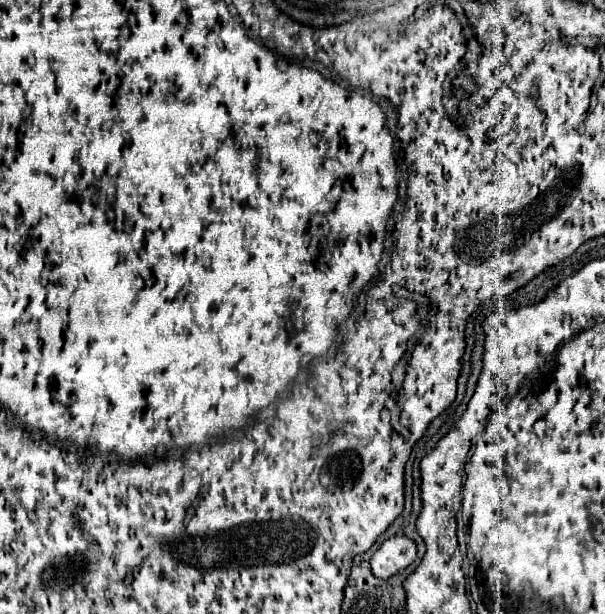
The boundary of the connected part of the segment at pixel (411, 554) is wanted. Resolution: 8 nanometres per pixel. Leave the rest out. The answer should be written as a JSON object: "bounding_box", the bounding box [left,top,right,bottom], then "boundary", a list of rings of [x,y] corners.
{"bounding_box":[370,534,416,578],"boundary":[[[404,534],[388,538],[370,558],[370,568],[376,578],[390,578],[416,560],[416,544]]]}

